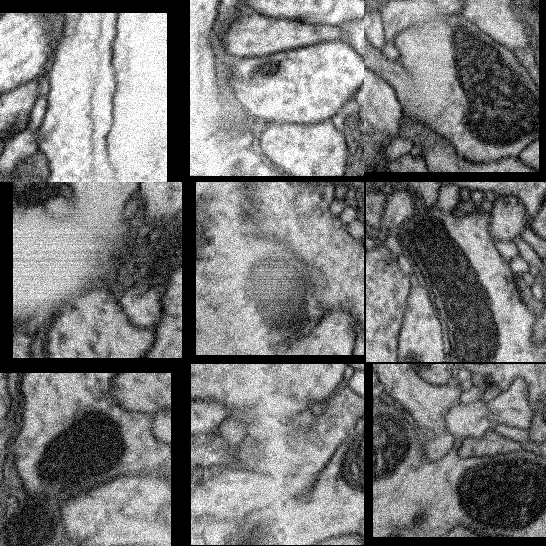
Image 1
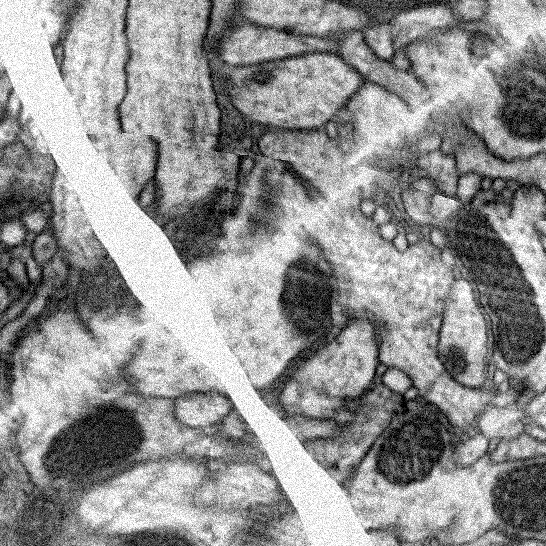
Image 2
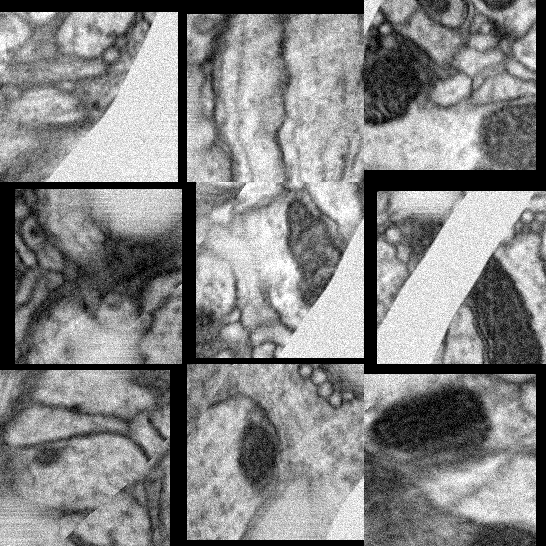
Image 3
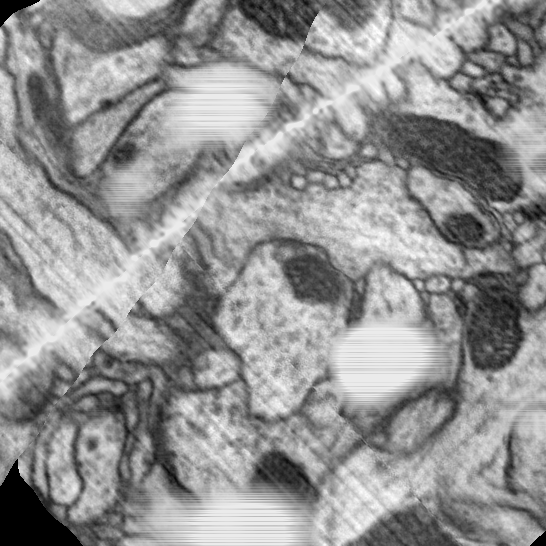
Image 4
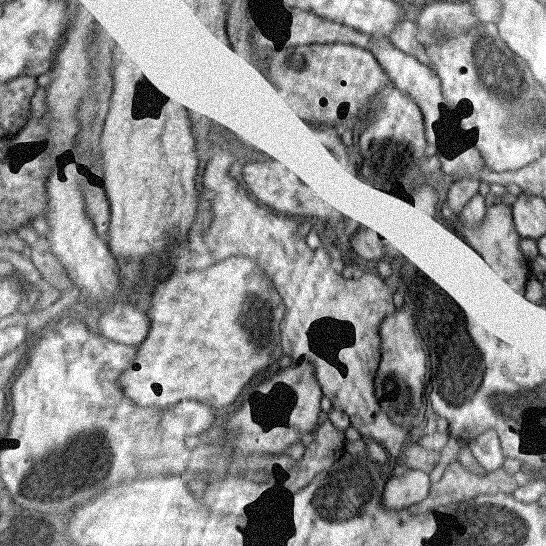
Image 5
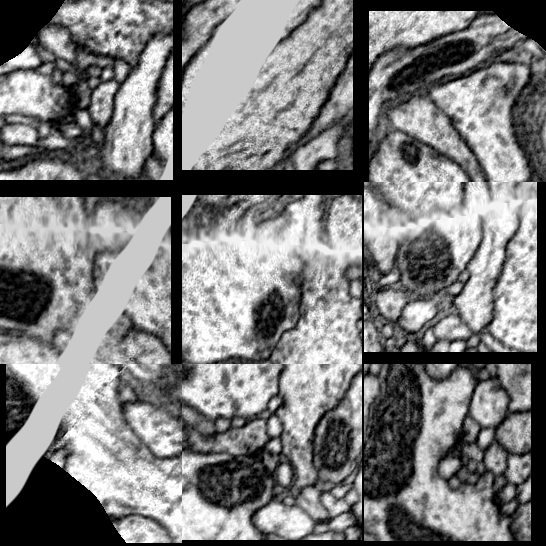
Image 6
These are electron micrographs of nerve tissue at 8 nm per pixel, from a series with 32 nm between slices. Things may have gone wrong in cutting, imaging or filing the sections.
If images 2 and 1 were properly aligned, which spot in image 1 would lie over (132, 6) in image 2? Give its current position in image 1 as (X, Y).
(121, 37)

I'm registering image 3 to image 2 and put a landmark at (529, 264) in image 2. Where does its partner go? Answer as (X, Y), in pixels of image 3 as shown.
(529, 290)

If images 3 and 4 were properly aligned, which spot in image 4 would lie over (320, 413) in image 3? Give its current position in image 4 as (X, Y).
(344, 202)

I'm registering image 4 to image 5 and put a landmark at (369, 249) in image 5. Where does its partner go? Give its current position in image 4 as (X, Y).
(344, 148)

